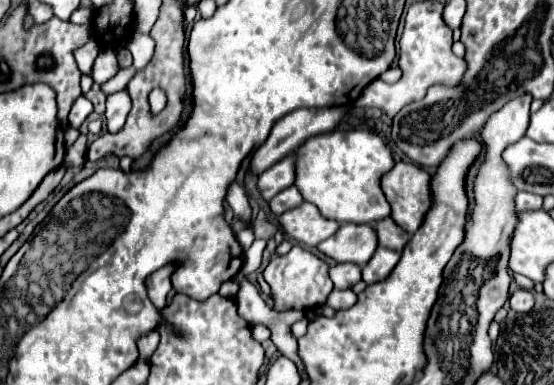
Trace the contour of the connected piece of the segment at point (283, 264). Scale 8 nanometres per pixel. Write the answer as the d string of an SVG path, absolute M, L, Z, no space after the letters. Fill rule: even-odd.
M294 244L286 256L272 258L264 270L264 278L272 288L274 310L276 312L286 312L286 310L308 312L316 306L322 306L334 288L328 270L330 270L330 266L324 260L320 260L318 256L314 256L300 244Z

